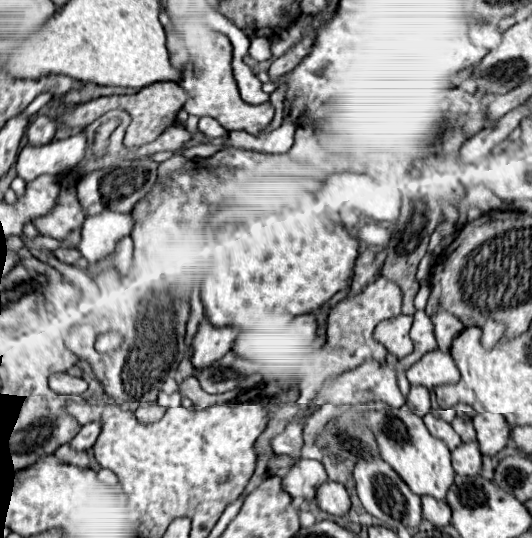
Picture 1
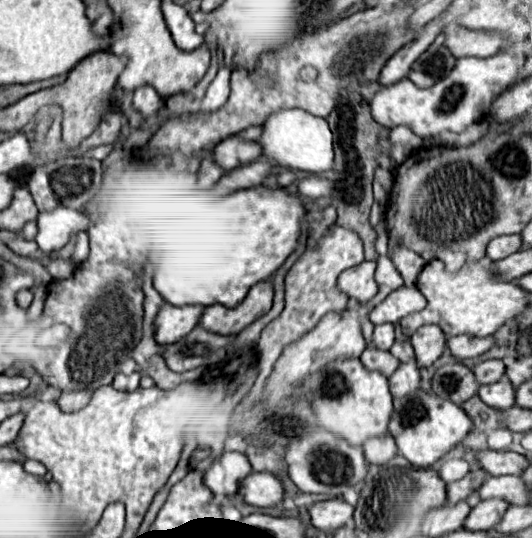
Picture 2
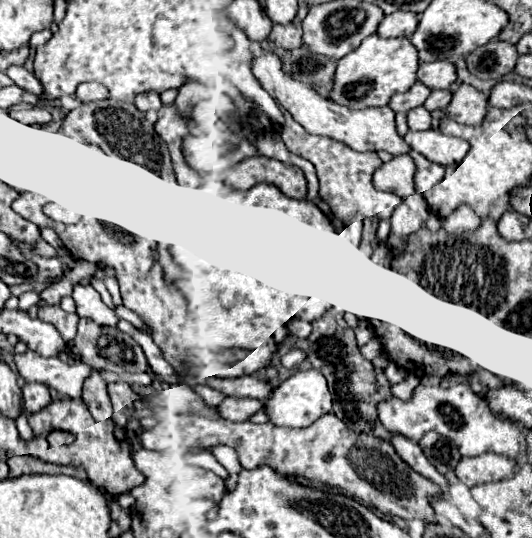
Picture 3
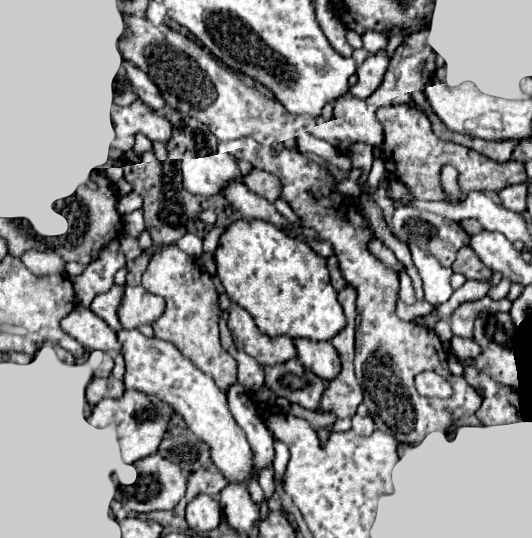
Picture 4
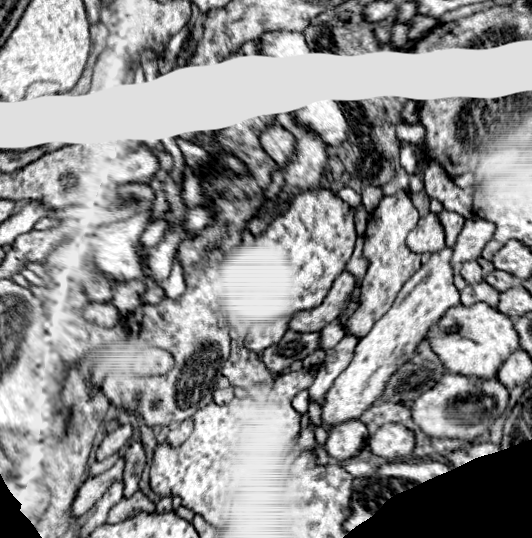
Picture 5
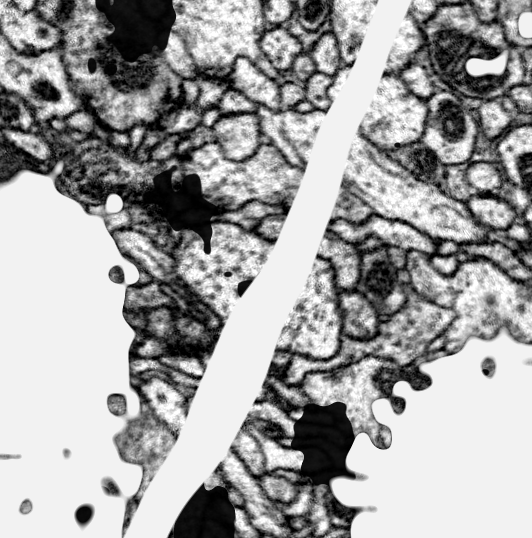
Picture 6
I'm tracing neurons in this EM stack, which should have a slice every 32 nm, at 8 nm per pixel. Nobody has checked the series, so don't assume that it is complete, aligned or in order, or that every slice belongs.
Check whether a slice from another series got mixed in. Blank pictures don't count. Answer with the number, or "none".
none

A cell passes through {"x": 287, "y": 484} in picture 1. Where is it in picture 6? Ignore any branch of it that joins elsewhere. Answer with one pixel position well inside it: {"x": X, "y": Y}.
{"x": 493, "y": 212}

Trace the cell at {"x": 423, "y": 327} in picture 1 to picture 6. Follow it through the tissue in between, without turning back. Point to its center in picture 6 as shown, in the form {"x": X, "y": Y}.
{"x": 234, "y": 101}

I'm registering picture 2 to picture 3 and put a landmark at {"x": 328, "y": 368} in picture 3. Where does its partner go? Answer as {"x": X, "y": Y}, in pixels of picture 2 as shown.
{"x": 340, "y": 166}

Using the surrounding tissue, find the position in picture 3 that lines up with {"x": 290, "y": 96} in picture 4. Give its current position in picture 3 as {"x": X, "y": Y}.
{"x": 271, "y": 478}

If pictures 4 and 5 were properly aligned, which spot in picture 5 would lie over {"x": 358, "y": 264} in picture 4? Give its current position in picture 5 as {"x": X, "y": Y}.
{"x": 219, "y": 240}

